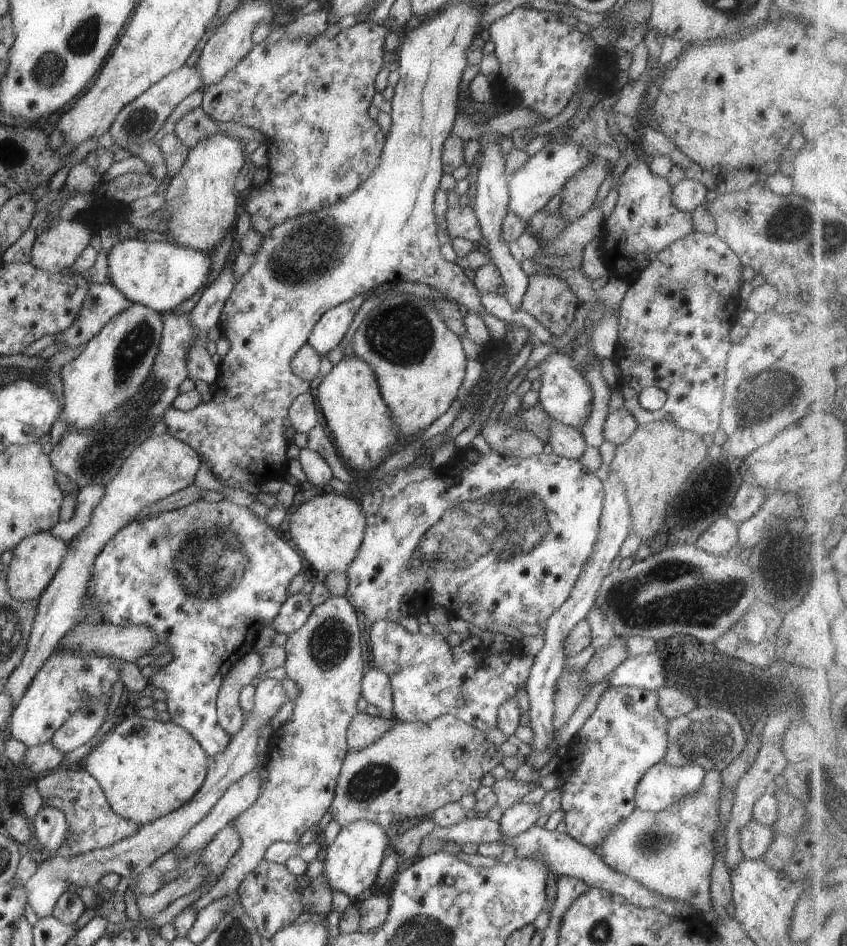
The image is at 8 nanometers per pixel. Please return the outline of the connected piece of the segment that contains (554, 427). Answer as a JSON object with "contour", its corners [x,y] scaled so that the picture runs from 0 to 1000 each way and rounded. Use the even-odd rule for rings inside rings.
{"contour":[[[651,443],[649,457],[648,465],[645,467],[649,468],[655,481],[682,487],[694,474],[687,458],[681,452]]]}

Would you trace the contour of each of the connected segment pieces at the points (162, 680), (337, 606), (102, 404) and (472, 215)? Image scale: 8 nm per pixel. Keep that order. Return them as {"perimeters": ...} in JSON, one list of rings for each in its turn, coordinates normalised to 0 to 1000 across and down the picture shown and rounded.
{"perimeters":[[[[237,527],[222,535],[205,538],[195,542],[188,542],[185,547],[163,548],[153,551],[145,559],[142,559],[116,585],[109,597],[107,610],[104,614],[104,633],[109,633],[122,649],[123,658],[150,663],[153,661],[172,661],[182,666],[189,680],[196,680],[202,688],[195,693],[191,708],[175,719],[176,723],[185,727],[185,736],[197,742],[203,761],[202,763],[218,770],[237,790],[250,799],[262,795],[273,783],[273,778],[260,767],[256,762],[256,736],[262,719],[272,707],[289,692],[299,687],[305,668],[318,662],[318,658],[328,649],[331,642],[340,632],[340,618],[349,607],[358,605],[357,590],[354,586],[342,578],[326,564],[326,559],[316,556],[313,550],[305,550],[293,536],[279,534],[267,527],[259,531],[241,531]]],[[[390,629],[380,638],[368,644],[364,655],[349,668],[339,671],[339,679],[334,683],[339,695],[334,704],[339,717],[347,719],[354,733],[347,742],[342,761],[320,778],[315,794],[318,805],[312,809],[316,815],[316,822],[309,828],[305,846],[276,867],[285,886],[282,900],[272,906],[262,928],[227,956],[231,962],[238,962],[257,948],[279,945],[286,930],[309,911],[320,892],[326,889],[352,891],[357,882],[373,873],[390,856],[398,822],[412,794],[410,772],[424,753],[420,744],[426,737],[425,722],[430,715],[430,698],[424,674],[423,649],[406,629]]],[[[153,320],[153,323],[131,336],[123,347],[109,359],[99,365],[97,373],[71,389],[74,402],[74,436],[73,442],[80,451],[91,453],[110,453],[122,440],[148,426],[170,406],[177,395],[182,379],[189,364],[192,340],[190,331],[165,320]]],[[[538,216],[528,221],[525,228],[532,253],[541,251],[564,259],[570,249],[568,248],[566,233],[558,220],[554,217],[545,219]]]]}

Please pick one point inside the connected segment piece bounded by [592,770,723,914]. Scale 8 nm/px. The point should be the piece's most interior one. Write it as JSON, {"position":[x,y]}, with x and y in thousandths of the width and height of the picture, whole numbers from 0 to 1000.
{"position":[793,901]}

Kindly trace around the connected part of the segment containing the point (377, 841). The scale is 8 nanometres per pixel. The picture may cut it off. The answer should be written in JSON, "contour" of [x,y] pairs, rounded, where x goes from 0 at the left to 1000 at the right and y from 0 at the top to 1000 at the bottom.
{"contour":[[[421,867],[405,873],[394,890],[381,895],[383,926],[390,939],[410,945],[416,953],[426,950],[439,941],[456,897],[460,894],[457,877],[446,870]]]}

